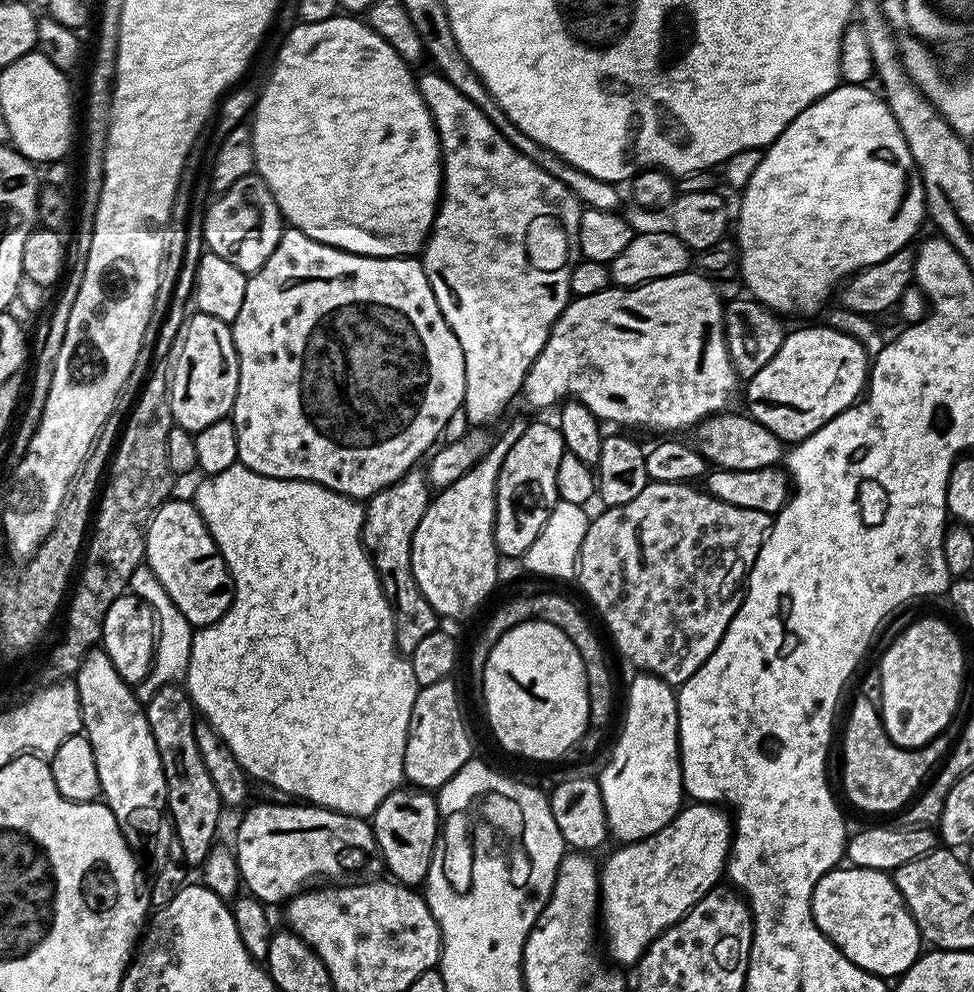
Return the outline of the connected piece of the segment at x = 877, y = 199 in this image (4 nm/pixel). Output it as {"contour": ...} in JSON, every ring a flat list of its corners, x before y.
{"contour":[[837,84,830,94,826,94,821,100,816,100,782,134,776,141,763,149,764,157,758,162,758,170,754,170,750,182,742,190,744,196,740,200,740,217,734,220,734,239,738,245,738,269,744,284,748,287,747,295,759,304,765,304,777,314,784,312,801,312,804,316,812,316,828,299,833,299,838,285,845,278,857,273,862,268,869,268,894,253,901,252,903,248,909,247,917,239,916,231,920,223,926,220,923,182,917,172,916,164,912,160,911,152,907,148,906,138,895,121,894,114,888,109,888,104,883,95,871,92,871,87,863,84]]}

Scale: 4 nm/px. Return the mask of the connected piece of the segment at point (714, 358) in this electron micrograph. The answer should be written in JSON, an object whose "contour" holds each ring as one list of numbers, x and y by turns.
{"contour":[[689,270,682,274,671,275,670,278,658,278,649,284,643,284,637,288,618,288,609,286,598,294,589,296,577,296,569,299,564,313,556,320,552,332,548,336,546,346,542,354,534,362,534,366,526,374,522,389,523,399,528,399,536,408,548,408,555,404,556,400,573,398,584,404,596,418,602,422,614,422,626,426,640,426,652,430,682,430,691,429,708,416,719,415,731,404,730,398,738,385,736,370,729,358,728,348,725,346,724,334,724,300,721,299,711,280,707,275,699,271]]}

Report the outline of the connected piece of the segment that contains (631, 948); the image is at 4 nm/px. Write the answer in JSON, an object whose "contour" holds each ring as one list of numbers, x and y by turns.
{"contour":[[699,802,689,803,687,806,681,807,680,813,673,818,666,827,658,830,658,834,648,836,645,840,633,840,624,842,619,845,617,852,612,852,608,856,608,861,602,864,599,869,600,874,600,906,602,909,602,936,608,939,608,952,617,960,615,963,629,964,635,966,640,963,642,954,650,946,650,942,654,942,654,938,658,938,658,934,662,934,670,926,674,926,682,917,684,917,693,906,700,901,708,892,717,887,721,883,722,877,726,872,728,863,728,853,732,847,732,833,734,831,733,821,730,819,729,813,723,807,714,804,701,804]]}

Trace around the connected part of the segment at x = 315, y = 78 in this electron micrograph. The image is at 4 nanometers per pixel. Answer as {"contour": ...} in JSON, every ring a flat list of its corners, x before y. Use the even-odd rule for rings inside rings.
{"contour":[[337,14,334,18,330,18,326,22,314,22,313,24,295,25,296,29,289,34,284,40,284,45,280,48,280,53,276,56,276,65,272,68,272,73,268,76,268,81,264,84,264,89,259,89,256,106,250,117,250,127,252,130,252,141,254,142,254,158,256,159,255,171,266,182,266,186,270,190,270,194,274,198,274,202,280,208,280,215,291,227,302,230,302,234,306,234,310,238,314,238,320,244,329,244,331,248,341,248,344,252,353,252,359,256,411,256,415,257,417,253,423,249,432,230,432,223,436,221,436,210,440,206,440,197,442,195,442,157,440,154,440,135,436,132,436,127,432,121,432,115,428,109,428,104,422,98,420,86,417,77,412,77,413,69,403,60,402,57,394,50,394,46,390,46,390,42,386,42,378,34,374,34,374,30,363,19,357,18,352,14]]}

